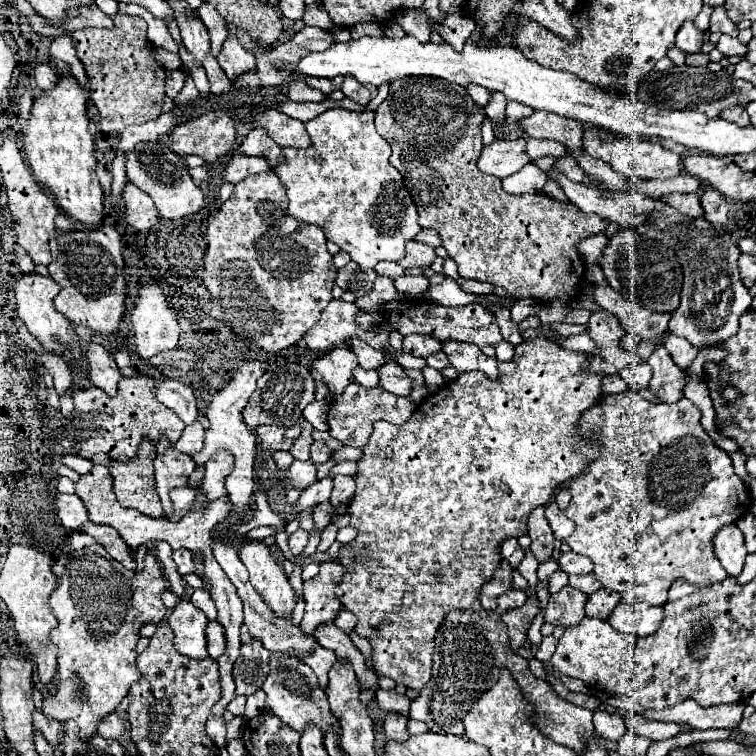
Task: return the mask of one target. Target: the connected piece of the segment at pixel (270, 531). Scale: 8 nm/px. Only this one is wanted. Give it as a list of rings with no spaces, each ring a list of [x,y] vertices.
[[[258,527],[258,529],[252,529],[248,535],[244,535],[244,537],[240,537],[240,539],[234,539],[234,541],[240,543],[240,541],[244,541],[244,539],[248,539],[248,541],[252,541],[252,539],[266,539],[266,537],[274,535],[274,533],[276,533],[276,527]]]

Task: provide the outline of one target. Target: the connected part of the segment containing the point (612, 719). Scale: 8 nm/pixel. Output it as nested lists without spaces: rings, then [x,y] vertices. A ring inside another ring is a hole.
[[[596,711],[594,713],[594,729],[606,739],[606,741],[620,741],[620,737],[626,733],[626,721],[618,713],[608,711]]]

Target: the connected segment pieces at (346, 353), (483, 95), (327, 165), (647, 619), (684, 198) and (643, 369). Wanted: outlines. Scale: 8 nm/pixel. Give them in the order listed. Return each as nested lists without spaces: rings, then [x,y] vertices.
[[[348,345],[334,347],[330,353],[314,361],[314,369],[320,371],[324,383],[336,391],[336,397],[352,383],[352,369],[358,365],[356,355],[348,349]]]
[[[470,85],[470,87],[468,87],[468,93],[470,93],[470,97],[472,97],[476,103],[480,103],[480,107],[486,107],[486,103],[488,103],[488,99],[490,99],[490,91],[488,91],[488,89],[484,89],[484,87],[480,87],[480,85]]]
[[[334,107],[308,121],[306,131],[310,135],[312,145],[306,149],[282,149],[286,163],[276,173],[288,189],[288,215],[302,223],[322,227],[326,239],[346,251],[352,261],[358,263],[362,269],[372,269],[380,261],[398,261],[404,255],[406,241],[414,239],[422,227],[418,225],[416,205],[402,183],[402,175],[388,163],[390,145],[384,137],[376,133],[374,113],[358,113]]]
[[[620,601],[614,613],[608,617],[608,623],[620,633],[632,633],[644,637],[658,629],[662,613],[664,613],[662,607],[640,609],[638,605],[628,605],[626,601]]]
[[[672,193],[666,197],[660,197],[660,201],[676,207],[680,213],[684,213],[688,217],[704,217],[700,197],[696,193]]]
[[[648,363],[628,365],[628,369],[622,369],[620,371],[620,377],[626,381],[628,389],[642,391],[642,389],[648,389],[648,383],[652,379],[652,369],[650,369]]]

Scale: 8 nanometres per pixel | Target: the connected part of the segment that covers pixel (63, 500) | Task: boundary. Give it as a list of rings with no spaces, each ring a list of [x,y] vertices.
[[[56,495],[56,513],[64,527],[68,529],[80,529],[82,523],[88,521],[86,507],[82,505],[82,499],[76,495]]]

